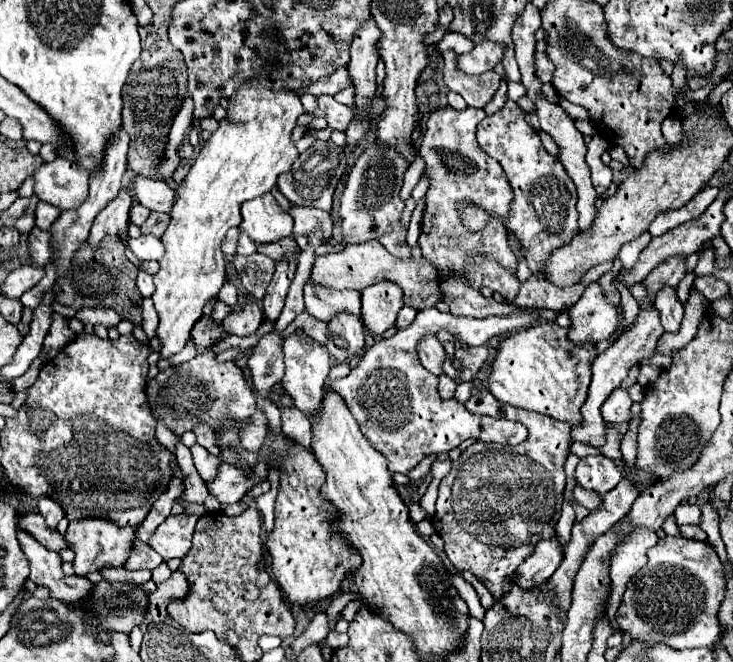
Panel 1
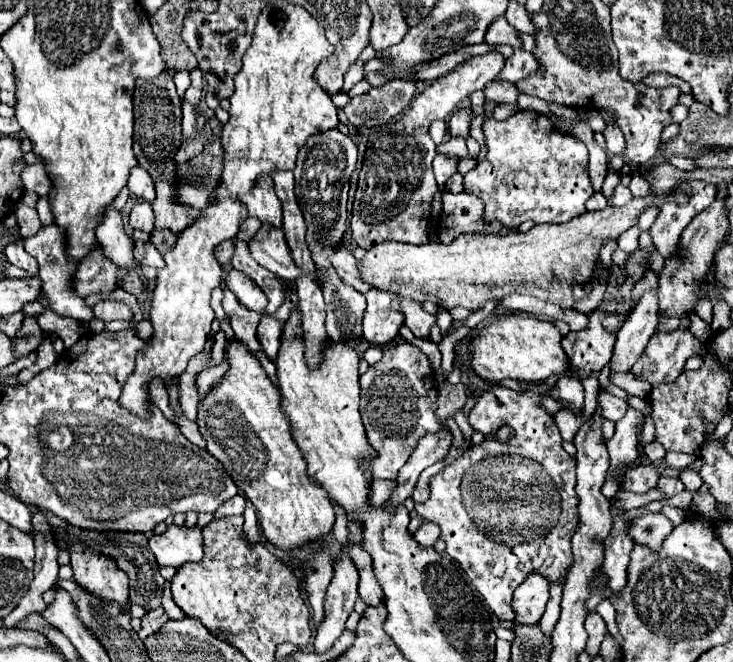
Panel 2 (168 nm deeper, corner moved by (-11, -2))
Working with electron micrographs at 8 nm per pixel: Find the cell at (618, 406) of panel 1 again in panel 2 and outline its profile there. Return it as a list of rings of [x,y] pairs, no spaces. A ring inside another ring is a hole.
[[[600,392],[598,394],[598,408],[600,408],[600,414],[604,418],[618,422],[624,416],[624,410],[628,408],[628,404],[622,398],[616,398],[608,392]]]

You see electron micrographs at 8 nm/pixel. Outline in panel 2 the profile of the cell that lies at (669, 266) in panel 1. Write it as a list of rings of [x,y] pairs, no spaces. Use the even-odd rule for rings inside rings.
[[[650,290],[640,298],[638,306],[632,310],[632,314],[618,332],[614,354],[610,360],[612,372],[622,372],[622,374],[630,372],[632,364],[642,354],[648,340],[654,336],[656,312],[658,312],[656,290]]]

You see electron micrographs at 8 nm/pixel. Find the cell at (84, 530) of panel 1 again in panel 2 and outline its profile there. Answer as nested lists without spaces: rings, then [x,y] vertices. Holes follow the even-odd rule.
[[[70,554],[70,566],[72,566],[72,578],[92,596],[106,600],[106,602],[126,602],[128,600],[128,576],[126,572],[120,572],[120,568],[112,566],[106,558],[98,558],[98,554]]]

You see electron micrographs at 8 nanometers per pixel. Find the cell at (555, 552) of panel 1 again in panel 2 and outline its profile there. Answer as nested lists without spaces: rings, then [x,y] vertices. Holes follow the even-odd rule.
[[[532,574],[528,582],[520,584],[514,592],[512,600],[512,610],[516,612],[514,626],[534,626],[540,622],[546,602],[550,600],[548,594],[548,582],[540,578],[540,574]]]

